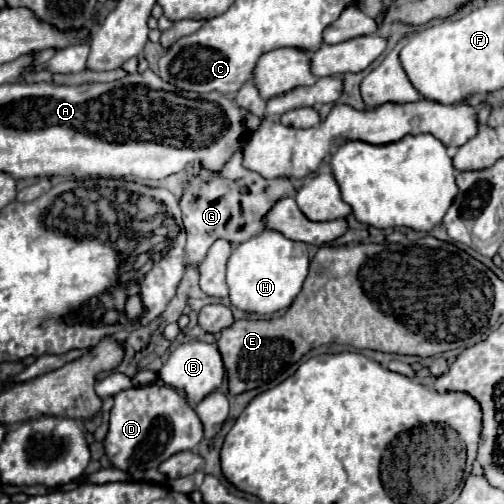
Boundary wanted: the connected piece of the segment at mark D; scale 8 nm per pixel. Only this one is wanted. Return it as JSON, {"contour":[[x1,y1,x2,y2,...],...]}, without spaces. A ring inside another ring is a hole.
{"contour":[[168,385,128,387,114,395,114,407,110,409,108,435,104,439,104,451,112,467,134,473,156,469,164,459,180,451,192,451,202,441,202,425,194,409,188,407,184,397]]}

